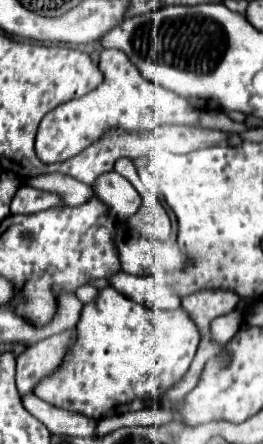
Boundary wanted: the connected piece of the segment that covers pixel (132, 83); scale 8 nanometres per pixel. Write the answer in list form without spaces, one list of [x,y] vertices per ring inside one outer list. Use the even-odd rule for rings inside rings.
[[[118,50],[100,52],[98,66],[104,80],[94,92],[86,96],[60,104],[44,116],[36,134],[36,154],[42,162],[60,162],[80,154],[86,146],[98,140],[108,128],[124,128],[130,132],[144,132],[164,124],[184,124],[198,126],[198,110],[190,106],[184,98],[168,92],[166,88],[148,82],[138,68],[124,58]]]

